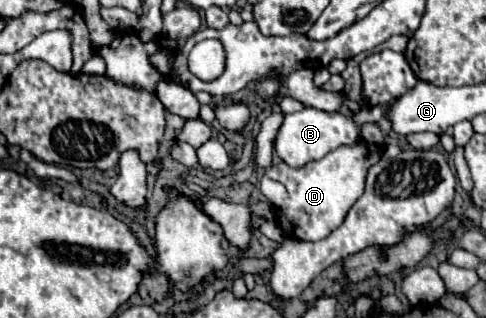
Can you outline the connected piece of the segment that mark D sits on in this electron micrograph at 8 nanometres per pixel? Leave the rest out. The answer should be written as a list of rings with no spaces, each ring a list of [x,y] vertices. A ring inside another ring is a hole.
[[[361,140],[355,146],[341,146],[329,152],[325,158],[305,164],[303,168],[291,168],[285,162],[269,166],[261,176],[259,186],[261,192],[271,200],[281,228],[296,228],[296,238],[315,242],[327,238],[327,234],[331,234],[331,230],[343,222],[347,210],[355,204],[359,194],[363,194],[367,170],[375,162],[379,162],[379,148]]]

